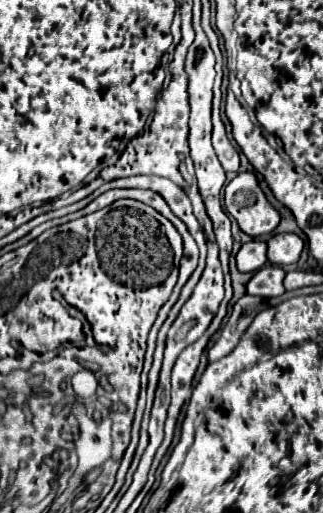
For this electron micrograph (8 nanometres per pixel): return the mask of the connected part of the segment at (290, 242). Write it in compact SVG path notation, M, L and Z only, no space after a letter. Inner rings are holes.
M279 233L267 241L267 247L269 247L267 249L269 263L291 265L291 263L297 263L303 249L303 241L295 233Z

